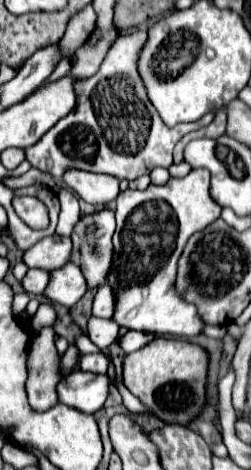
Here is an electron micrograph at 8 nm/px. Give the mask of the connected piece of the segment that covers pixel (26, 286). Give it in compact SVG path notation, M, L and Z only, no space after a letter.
M27 270L25 278L21 280L21 286L27 294L39 296L39 294L43 294L47 282L49 282L49 272L45 272L45 270Z

